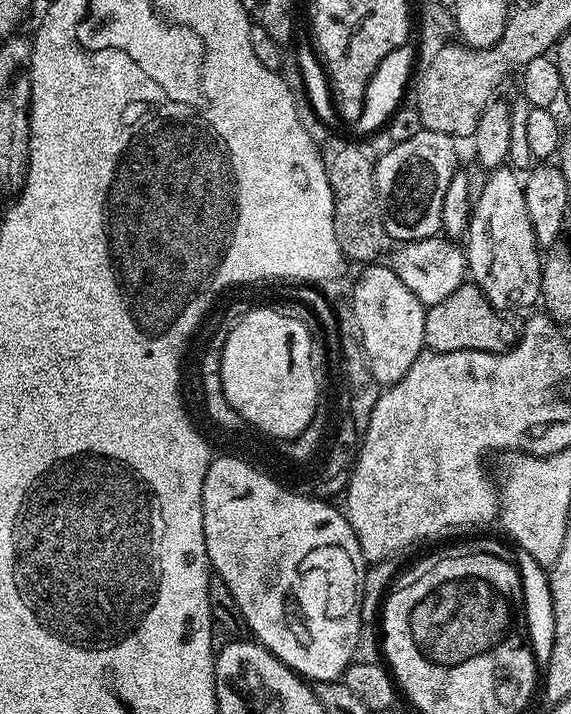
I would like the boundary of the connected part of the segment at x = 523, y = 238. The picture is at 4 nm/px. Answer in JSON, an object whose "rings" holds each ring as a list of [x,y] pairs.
{"rings":[[[501,166],[488,176],[482,198],[472,206],[466,233],[468,276],[471,283],[480,287],[496,311],[505,314],[528,308],[542,296],[542,249],[534,238],[534,226],[530,226],[530,213],[526,210],[521,177],[515,175],[519,176],[511,167]]]}

